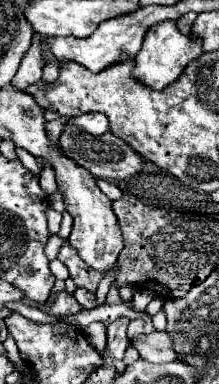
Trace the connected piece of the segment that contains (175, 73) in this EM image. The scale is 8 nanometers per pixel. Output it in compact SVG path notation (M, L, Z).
M165 20L163 24L151 28L151 32L147 32L147 36L143 38L143 48L135 56L135 78L153 90L163 90L167 84L179 78L179 74L191 60L199 58L201 54L203 50L199 48L199 40L195 40L195 36L181 34L175 20Z

